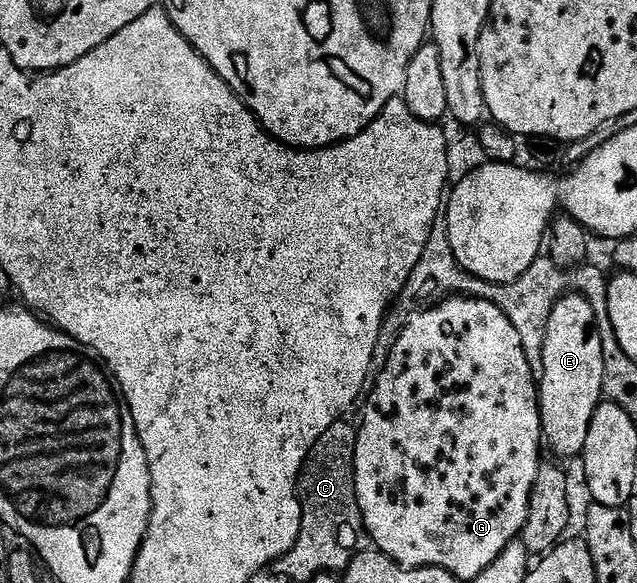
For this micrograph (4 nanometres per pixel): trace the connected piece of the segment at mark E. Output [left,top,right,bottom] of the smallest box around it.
[537,292,605,460]

